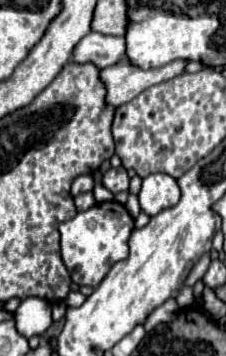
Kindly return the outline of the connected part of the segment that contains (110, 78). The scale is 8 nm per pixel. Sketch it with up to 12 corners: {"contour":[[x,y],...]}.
{"contour":[[121,60],[101,70],[107,102],[121,106],[185,72],[185,60],[135,68]]}

